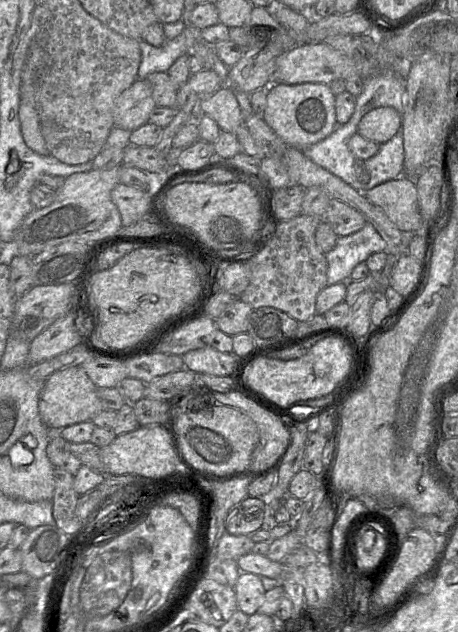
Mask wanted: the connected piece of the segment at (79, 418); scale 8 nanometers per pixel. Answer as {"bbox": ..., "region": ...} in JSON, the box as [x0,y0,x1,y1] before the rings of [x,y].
{"bbox":[38,364,104,432],"region":[[[80,364],[54,372],[44,382],[44,387],[39,395],[38,409],[41,420],[51,432],[60,432],[67,426],[92,421],[104,410],[97,390],[97,386]]]}

